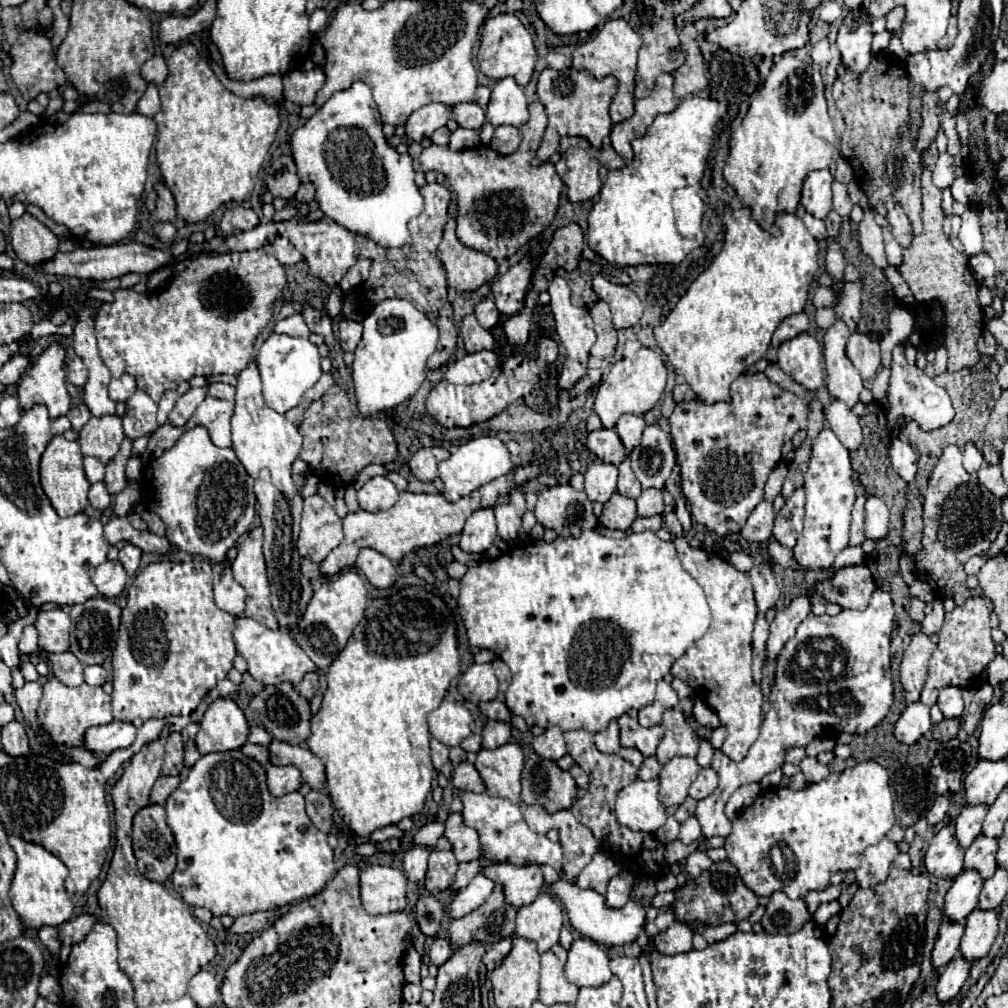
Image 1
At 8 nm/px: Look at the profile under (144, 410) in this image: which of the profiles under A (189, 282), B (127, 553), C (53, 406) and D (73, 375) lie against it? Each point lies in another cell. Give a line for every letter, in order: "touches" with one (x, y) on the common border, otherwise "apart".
A: touches (147, 394)
B: apart
C: apart
D: apart

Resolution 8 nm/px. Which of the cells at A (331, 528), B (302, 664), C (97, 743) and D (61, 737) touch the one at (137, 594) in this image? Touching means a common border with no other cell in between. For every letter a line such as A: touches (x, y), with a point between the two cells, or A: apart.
A: apart
B: touches (232, 635)
C: touches (127, 721)
D: touches (111, 707)

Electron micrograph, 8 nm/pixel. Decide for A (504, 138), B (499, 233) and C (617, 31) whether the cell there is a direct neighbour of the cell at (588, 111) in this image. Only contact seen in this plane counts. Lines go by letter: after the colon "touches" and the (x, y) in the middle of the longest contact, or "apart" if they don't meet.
A: apart
B: touches (544, 130)
C: touches (602, 78)

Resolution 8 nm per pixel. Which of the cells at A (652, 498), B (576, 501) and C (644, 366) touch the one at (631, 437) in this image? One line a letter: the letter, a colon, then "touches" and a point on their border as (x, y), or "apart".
A: apart
B: apart
C: touches (627, 413)

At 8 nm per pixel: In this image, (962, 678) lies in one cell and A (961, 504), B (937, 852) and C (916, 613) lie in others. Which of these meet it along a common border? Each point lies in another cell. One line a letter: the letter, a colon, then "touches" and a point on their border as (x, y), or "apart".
A: touches (965, 601)
B: apart
C: apart

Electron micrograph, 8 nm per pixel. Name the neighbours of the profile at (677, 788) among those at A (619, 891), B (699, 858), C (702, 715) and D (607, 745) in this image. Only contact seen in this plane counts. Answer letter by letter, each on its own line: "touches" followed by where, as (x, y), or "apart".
A: apart
B: apart
C: apart
D: apart

